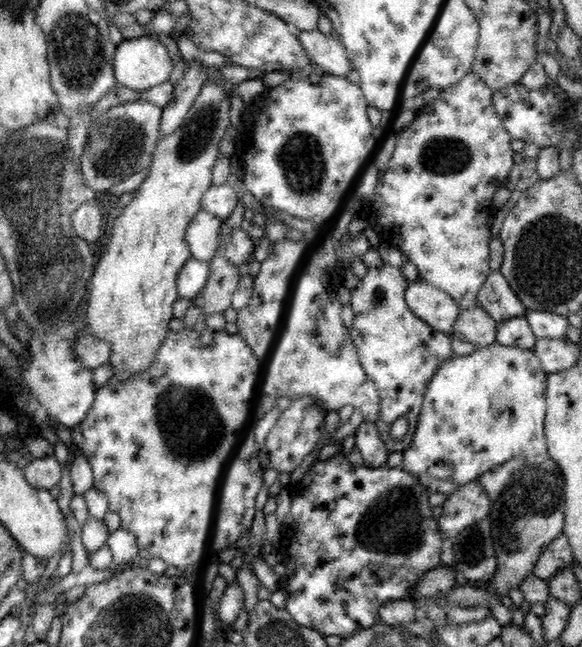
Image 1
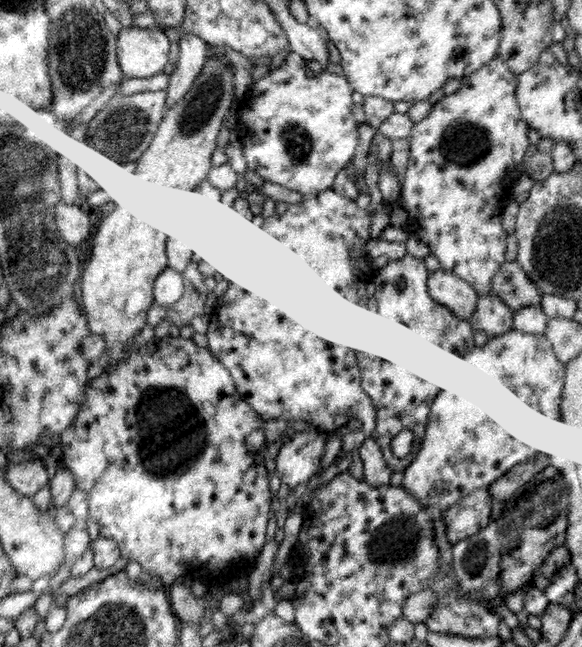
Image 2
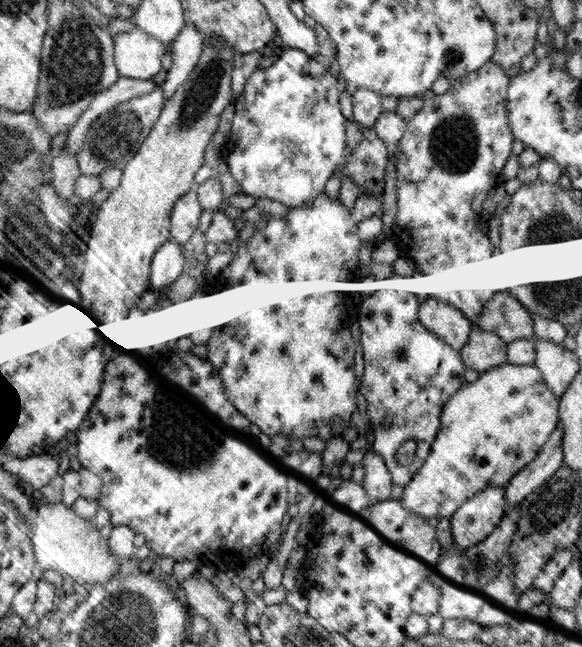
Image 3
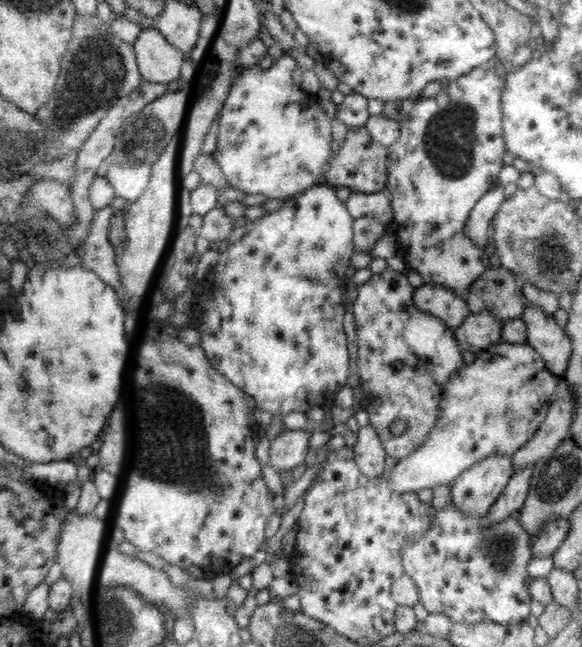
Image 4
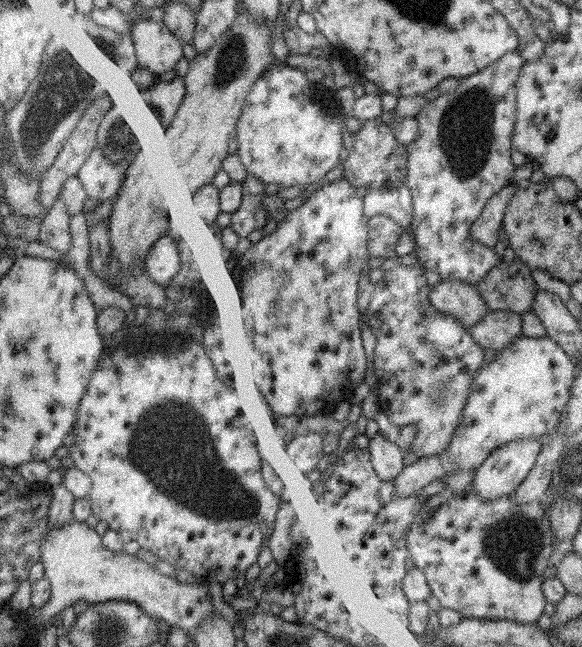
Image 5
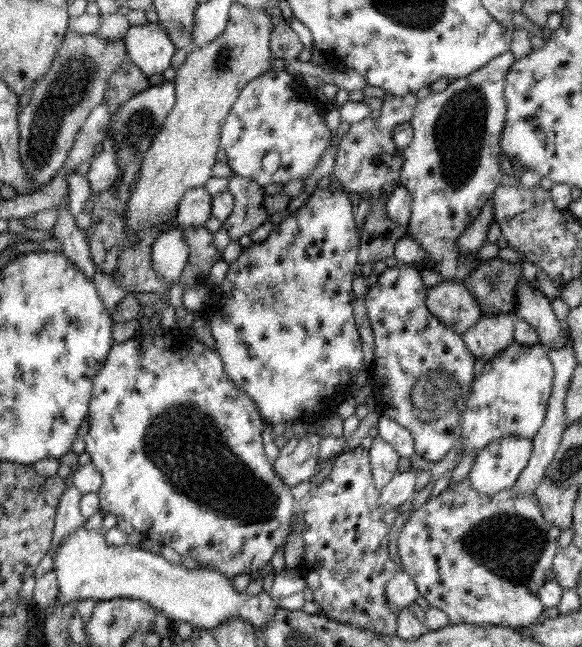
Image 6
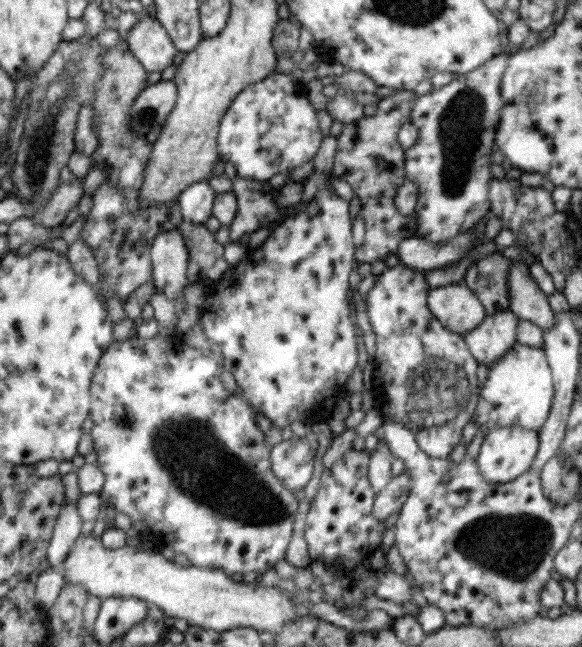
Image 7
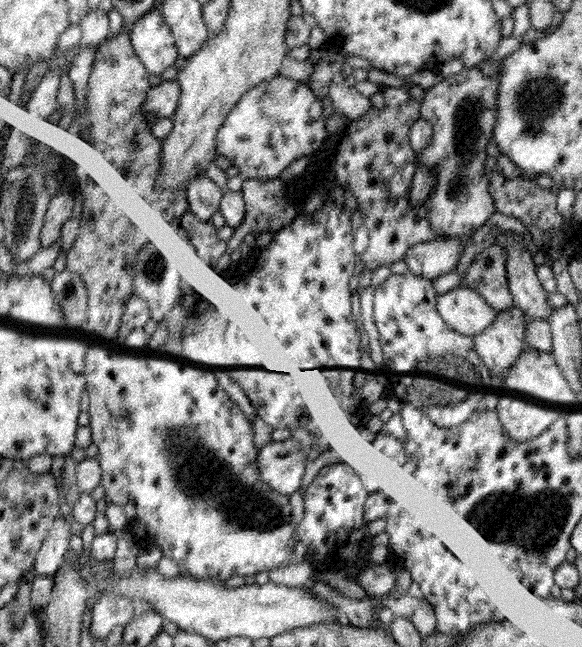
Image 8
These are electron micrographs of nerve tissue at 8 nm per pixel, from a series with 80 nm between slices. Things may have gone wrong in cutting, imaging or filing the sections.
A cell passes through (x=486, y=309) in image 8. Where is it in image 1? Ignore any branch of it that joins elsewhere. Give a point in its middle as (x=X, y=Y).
(x=436, y=307)

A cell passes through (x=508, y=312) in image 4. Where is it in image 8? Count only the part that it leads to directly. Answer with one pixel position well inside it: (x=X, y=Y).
(x=488, y=275)

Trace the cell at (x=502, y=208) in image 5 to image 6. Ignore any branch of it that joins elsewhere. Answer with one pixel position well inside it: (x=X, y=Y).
(x=475, y=237)

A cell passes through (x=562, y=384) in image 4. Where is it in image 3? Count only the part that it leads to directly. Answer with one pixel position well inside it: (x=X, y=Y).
(x=536, y=474)

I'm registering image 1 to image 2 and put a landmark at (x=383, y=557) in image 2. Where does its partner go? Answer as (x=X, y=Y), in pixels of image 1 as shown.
(x=378, y=540)

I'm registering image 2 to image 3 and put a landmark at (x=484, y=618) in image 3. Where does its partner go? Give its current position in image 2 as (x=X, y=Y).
(x=467, y=632)

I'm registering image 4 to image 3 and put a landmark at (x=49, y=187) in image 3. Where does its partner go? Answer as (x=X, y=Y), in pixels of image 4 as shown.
(x=68, y=191)

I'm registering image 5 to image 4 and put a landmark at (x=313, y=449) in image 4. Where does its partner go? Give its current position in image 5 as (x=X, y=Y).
(x=330, y=450)

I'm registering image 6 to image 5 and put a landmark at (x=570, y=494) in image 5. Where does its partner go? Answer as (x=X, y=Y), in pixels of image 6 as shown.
(x=559, y=500)

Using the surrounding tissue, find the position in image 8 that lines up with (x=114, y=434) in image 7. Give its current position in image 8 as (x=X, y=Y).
(x=108, y=426)

